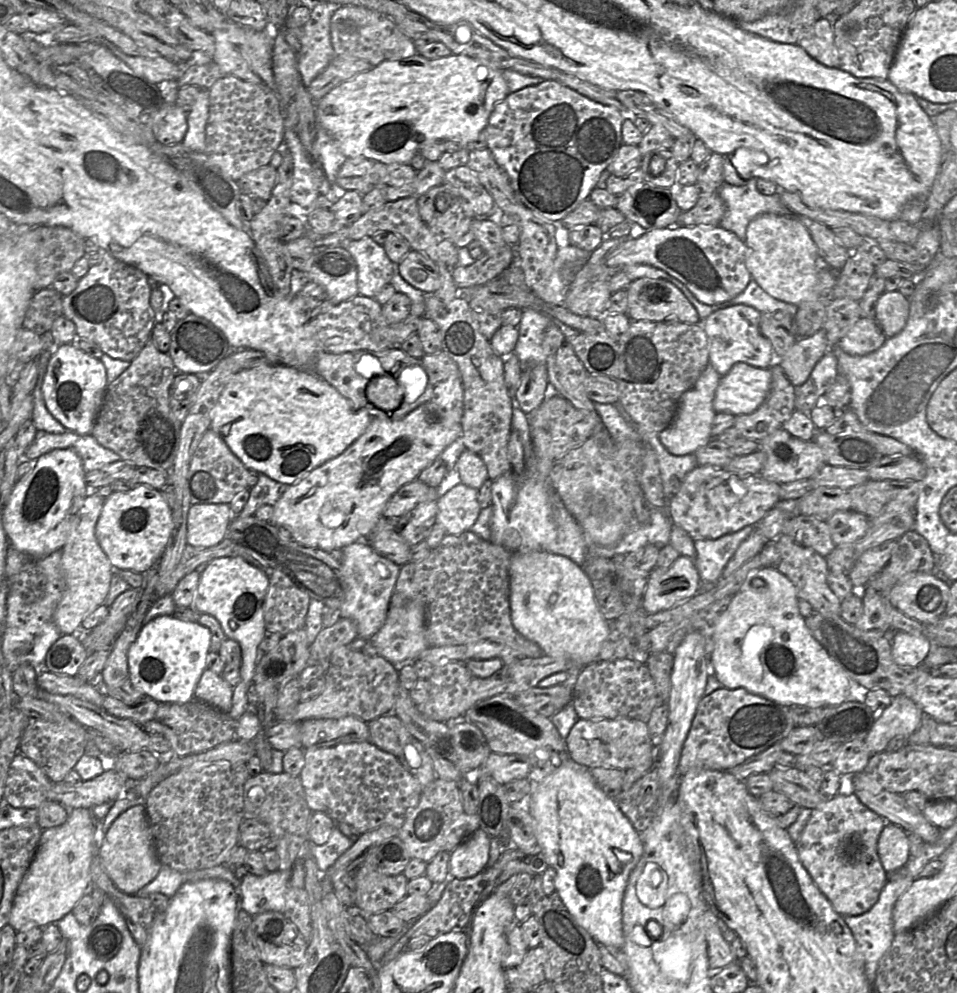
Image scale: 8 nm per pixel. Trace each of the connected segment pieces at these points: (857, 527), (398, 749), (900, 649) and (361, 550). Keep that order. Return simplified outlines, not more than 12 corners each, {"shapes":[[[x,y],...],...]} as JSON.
{"shapes":[[[836,511],[826,522],[835,546],[856,541],[869,518]],[[393,712],[368,723],[369,741],[399,756],[416,739]],[[897,630],[892,656],[900,666],[920,666],[933,643]],[[367,541],[342,549],[339,617],[371,639],[400,566]]]}

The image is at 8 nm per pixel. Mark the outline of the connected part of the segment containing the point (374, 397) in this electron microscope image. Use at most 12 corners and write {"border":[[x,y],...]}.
{"border":[[391,374],[372,378],[367,399],[383,411],[404,401],[404,387]]}

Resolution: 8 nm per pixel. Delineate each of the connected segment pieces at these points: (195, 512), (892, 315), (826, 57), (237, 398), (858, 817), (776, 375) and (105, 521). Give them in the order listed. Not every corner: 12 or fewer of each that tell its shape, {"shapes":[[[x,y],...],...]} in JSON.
{"shapes":[[[226,503],[192,504],[187,544],[217,545],[235,515]],[[900,292],[880,294],[875,320],[887,338],[899,334],[910,304]],[[820,17],[796,44],[820,64],[839,68],[830,18]],[[312,370],[232,376],[210,429],[292,485],[373,418]],[[855,793],[812,809],[796,842],[841,916],[888,880],[883,818]],[[780,364],[751,414],[735,416],[740,436],[760,442],[795,410],[795,386]],[[139,485],[105,498],[95,535],[112,567],[162,556],[172,510]]]}

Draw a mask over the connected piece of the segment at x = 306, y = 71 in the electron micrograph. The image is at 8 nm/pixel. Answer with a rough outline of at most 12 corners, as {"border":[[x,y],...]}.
{"border":[[313,2],[297,66],[305,87],[335,58],[330,21],[341,5]]}

